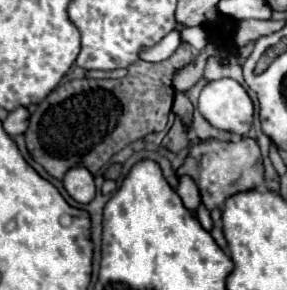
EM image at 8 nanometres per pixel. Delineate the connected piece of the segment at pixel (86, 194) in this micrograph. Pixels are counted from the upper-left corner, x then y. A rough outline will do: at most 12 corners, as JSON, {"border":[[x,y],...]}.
{"border":[[71,168],[65,190],[71,198],[87,204],[95,196],[95,182],[87,168]]}

